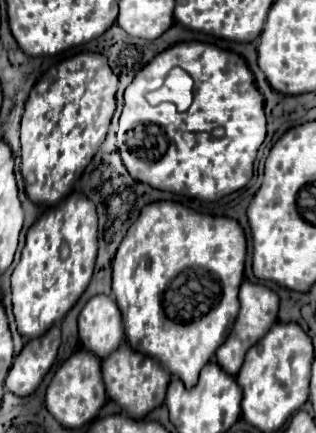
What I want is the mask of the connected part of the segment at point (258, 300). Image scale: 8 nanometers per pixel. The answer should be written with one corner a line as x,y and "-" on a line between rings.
244,281
242,287
240,287
240,315
236,319
236,325
234,325
234,333
228,337
228,341
224,345
220,345
220,349
216,351
216,361
218,365
230,373
230,375
236,375
244,363
244,355
246,351
258,343
266,333
268,329
276,323
278,319
278,295
264,287
264,285
254,285
250,281

